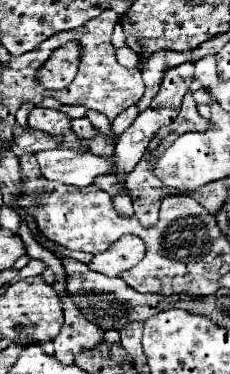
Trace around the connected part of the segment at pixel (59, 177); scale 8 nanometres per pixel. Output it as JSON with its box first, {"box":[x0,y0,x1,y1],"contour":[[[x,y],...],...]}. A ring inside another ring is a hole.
{"box":[37,150,113,186],"contour":[[[43,150],[37,154],[41,174],[47,180],[73,186],[89,186],[95,176],[113,172],[113,162],[75,150]]]}

